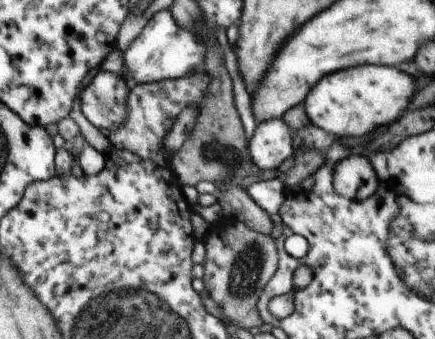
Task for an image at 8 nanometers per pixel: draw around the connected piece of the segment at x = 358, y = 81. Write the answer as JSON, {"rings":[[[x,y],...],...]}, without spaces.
{"rings":[[[363,65],[327,75],[313,86],[303,104],[310,122],[328,134],[338,139],[363,137],[404,114],[415,89],[414,78],[395,67]]]}

